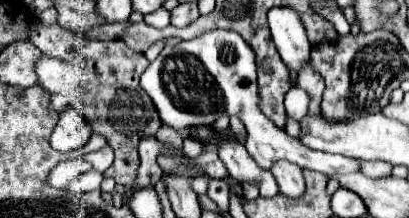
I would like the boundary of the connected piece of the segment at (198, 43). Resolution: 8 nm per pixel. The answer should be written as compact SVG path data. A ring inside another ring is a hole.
M211 29L203 31L191 41L179 41L173 47L167 45L163 53L159 53L159 57L141 75L141 87L153 99L161 123L171 125L175 129L207 125L223 113L237 115L247 129L247 151L253 159L257 159L263 169L271 169L273 163L287 159L301 169L319 171L327 177L335 173L359 171L355 159L307 149L299 143L299 139L289 137L283 129L279 129L259 111L255 55L235 31Z

